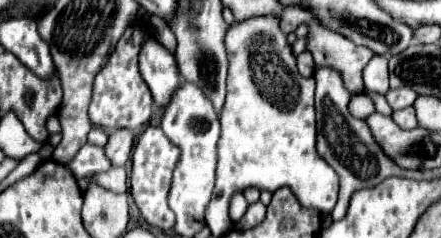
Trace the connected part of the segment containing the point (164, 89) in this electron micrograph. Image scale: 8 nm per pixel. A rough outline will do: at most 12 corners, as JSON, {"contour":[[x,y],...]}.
{"contour":[[153,35],[139,51],[155,105],[169,103],[181,79],[173,53]]}

